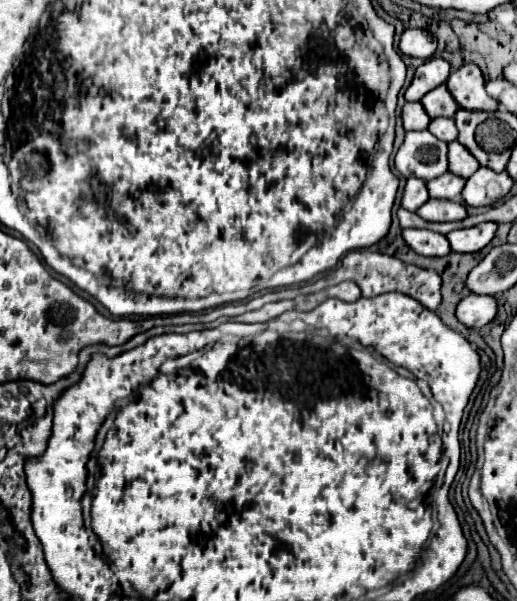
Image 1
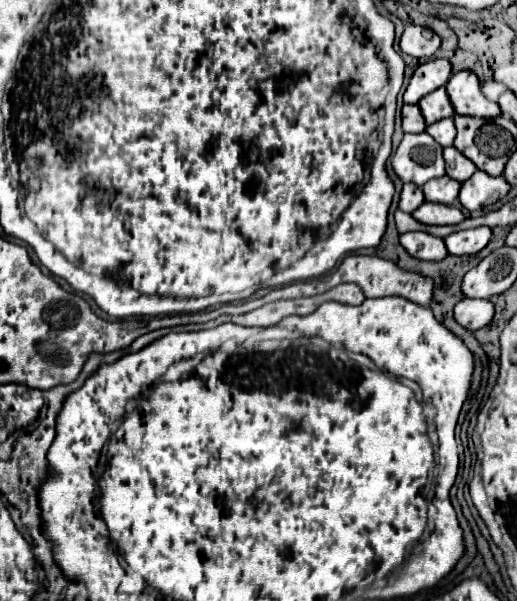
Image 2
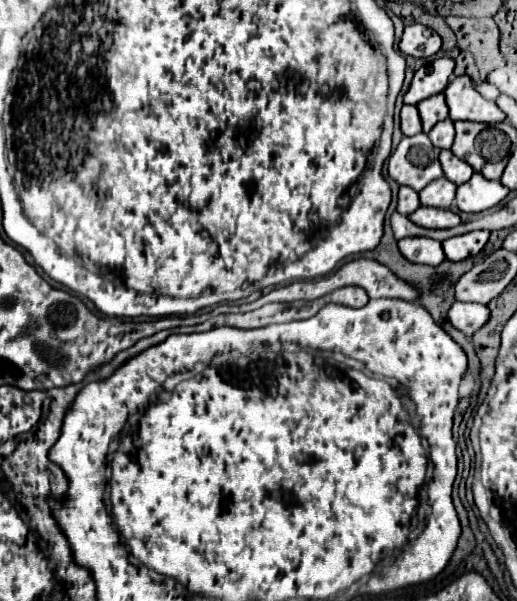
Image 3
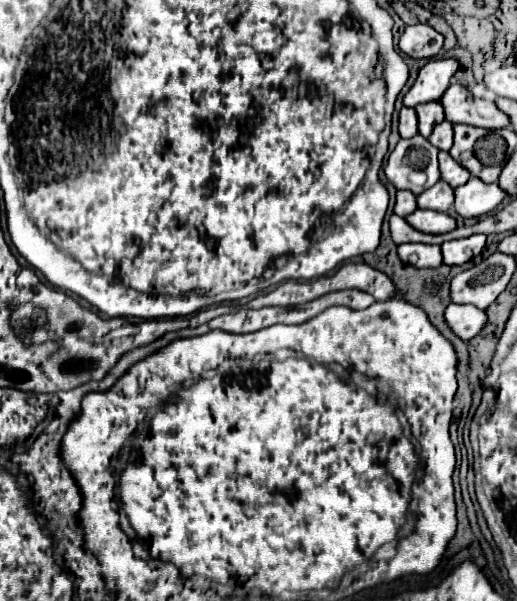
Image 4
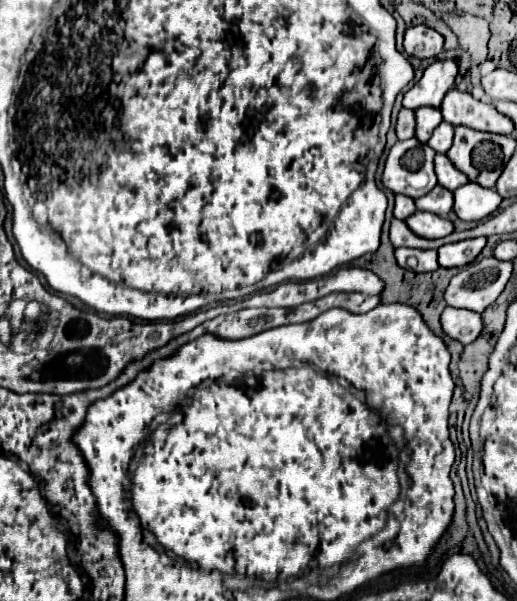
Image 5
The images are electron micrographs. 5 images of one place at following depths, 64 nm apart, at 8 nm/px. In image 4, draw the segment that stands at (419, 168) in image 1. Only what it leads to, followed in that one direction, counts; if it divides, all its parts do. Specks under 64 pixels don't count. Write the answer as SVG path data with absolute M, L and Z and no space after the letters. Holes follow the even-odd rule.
M420 134L400 140L388 156L388 164L384 168L386 178L398 190L412 190L414 194L420 194L440 180L436 156L438 150Z

